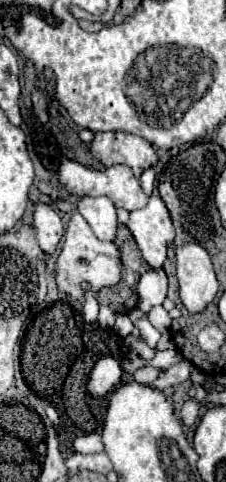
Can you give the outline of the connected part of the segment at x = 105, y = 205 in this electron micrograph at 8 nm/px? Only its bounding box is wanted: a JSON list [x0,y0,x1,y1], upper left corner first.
[77,196,117,240]

